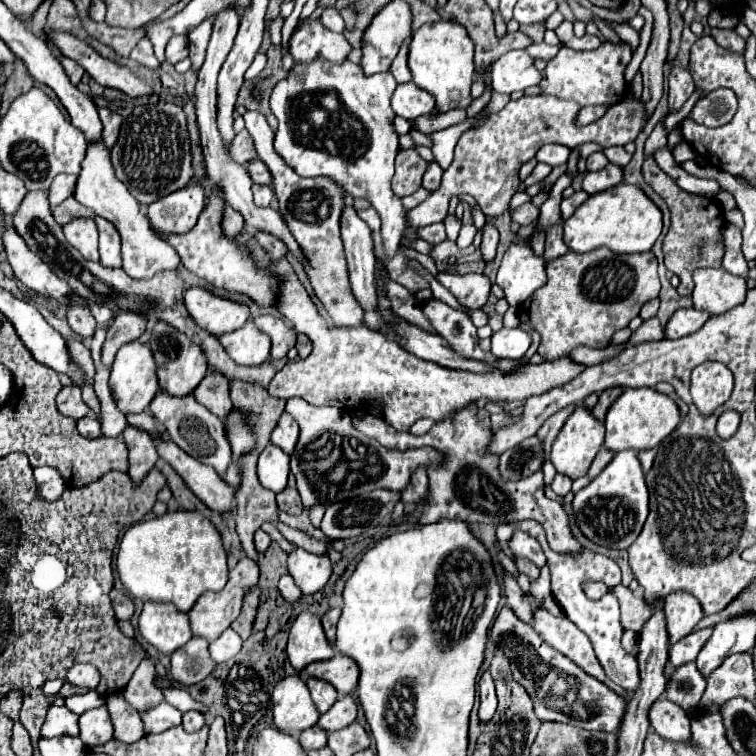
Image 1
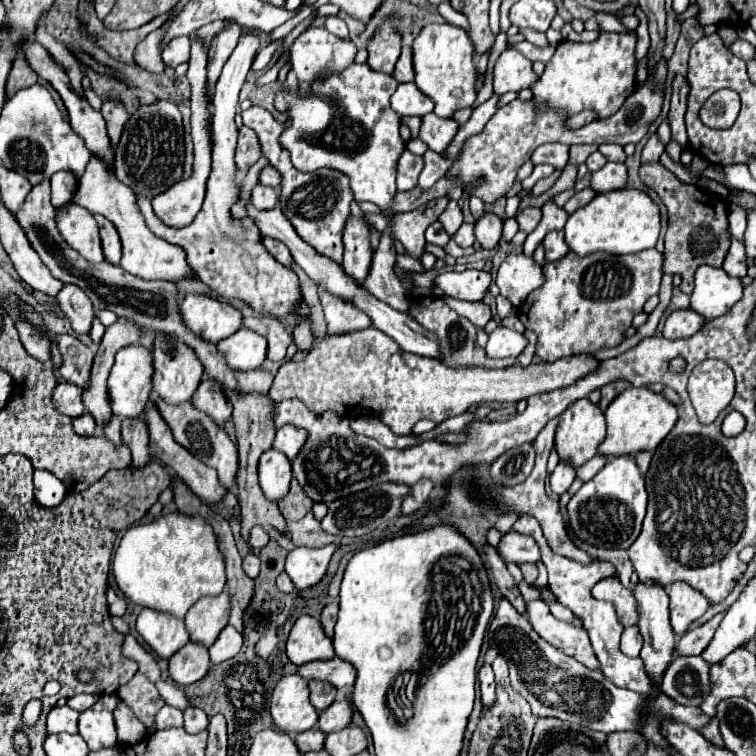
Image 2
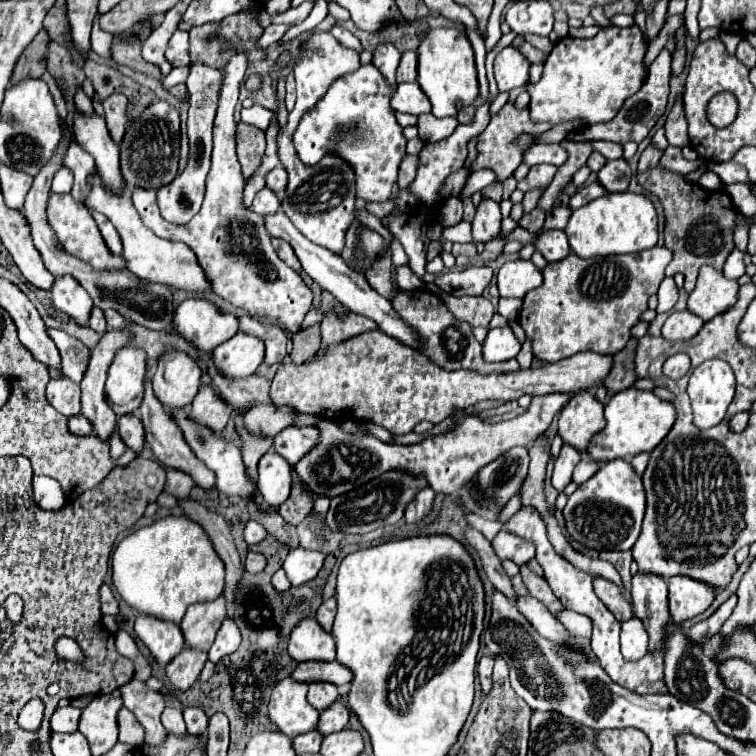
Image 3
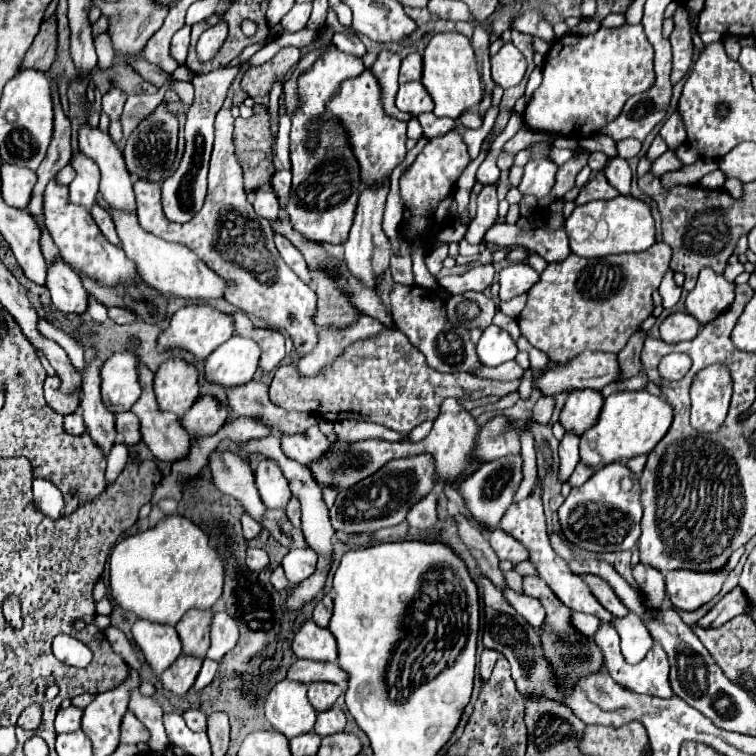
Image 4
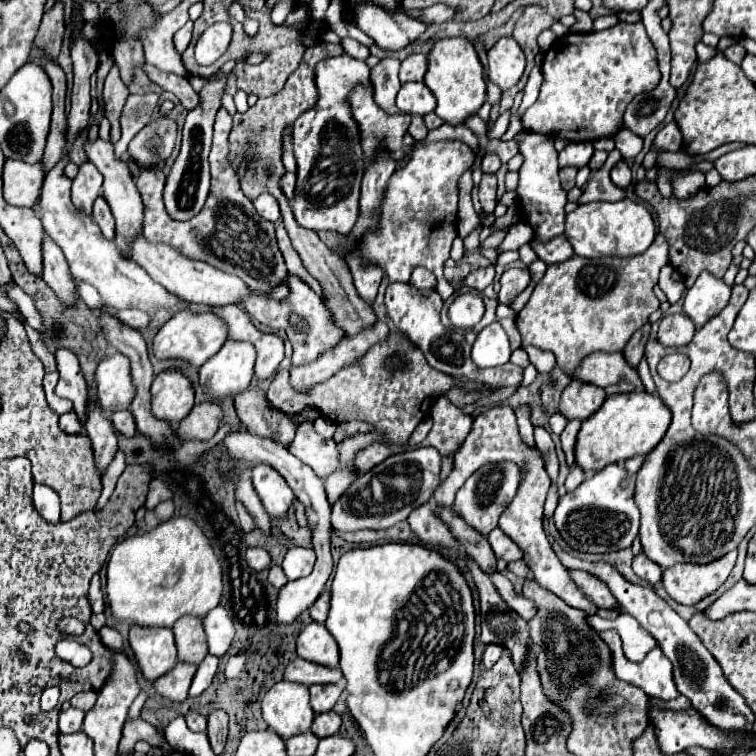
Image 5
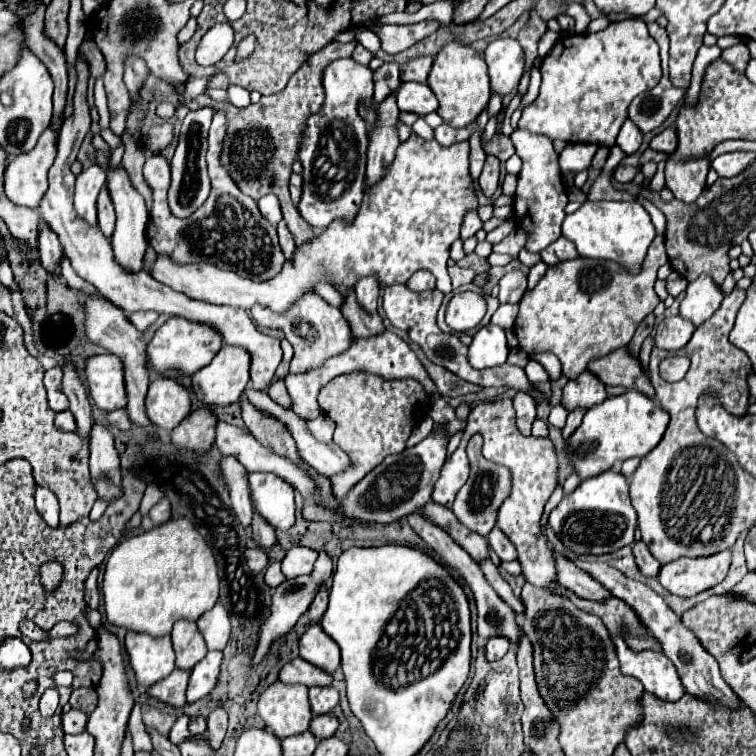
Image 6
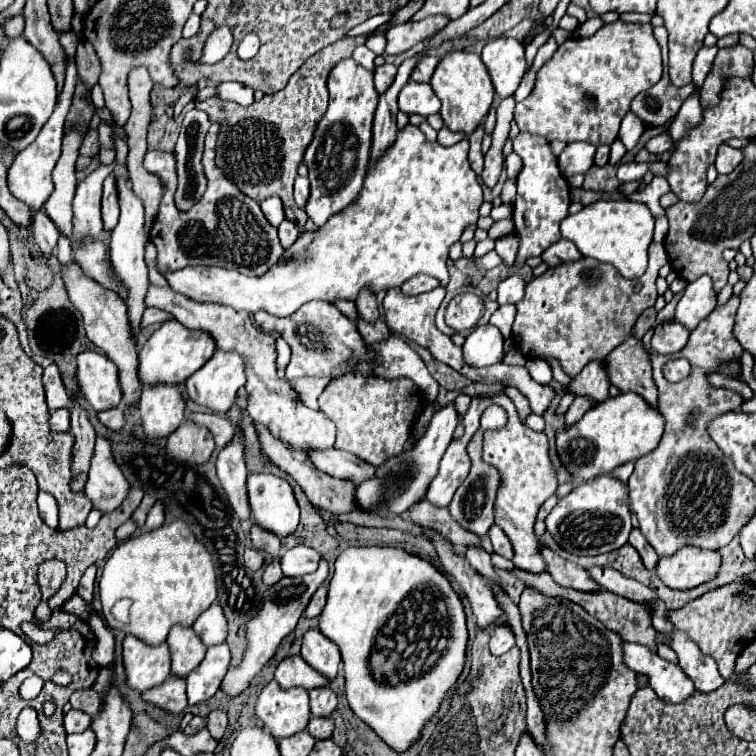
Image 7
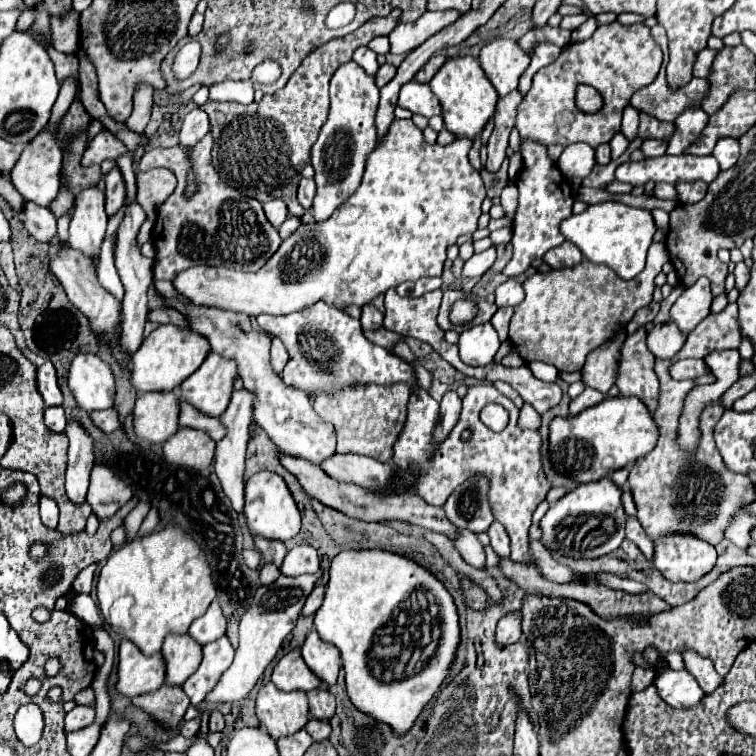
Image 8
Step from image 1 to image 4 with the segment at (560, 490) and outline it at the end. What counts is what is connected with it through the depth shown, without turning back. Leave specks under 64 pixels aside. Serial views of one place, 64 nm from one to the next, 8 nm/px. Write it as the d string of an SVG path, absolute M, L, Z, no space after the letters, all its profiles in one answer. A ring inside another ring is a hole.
M564 432L564 438L560 442L560 470L558 470L558 476L562 482L566 482L572 474L572 470L576 468L576 464L580 462L580 456L578 456L578 438L576 434L568 434Z

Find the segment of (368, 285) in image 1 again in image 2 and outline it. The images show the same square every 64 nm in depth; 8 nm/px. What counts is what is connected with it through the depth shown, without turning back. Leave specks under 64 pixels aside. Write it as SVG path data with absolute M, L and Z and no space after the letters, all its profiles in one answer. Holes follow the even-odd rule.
M350 216L344 228L344 260L342 260L344 270L356 282L362 284L368 274L370 262L372 262L370 232L362 220Z

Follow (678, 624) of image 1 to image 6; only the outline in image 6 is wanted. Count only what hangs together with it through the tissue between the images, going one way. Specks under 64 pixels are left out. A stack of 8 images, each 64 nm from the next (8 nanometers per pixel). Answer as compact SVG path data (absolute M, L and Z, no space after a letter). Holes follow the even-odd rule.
M730 552L712 554L708 558L676 558L674 562L662 564L658 580L660 584L682 598L694 596L706 588L716 586L728 572Z

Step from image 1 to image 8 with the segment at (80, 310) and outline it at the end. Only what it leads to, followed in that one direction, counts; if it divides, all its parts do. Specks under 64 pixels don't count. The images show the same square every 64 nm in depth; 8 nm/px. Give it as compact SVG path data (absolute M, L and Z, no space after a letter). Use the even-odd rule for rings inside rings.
M24 202L22 210L24 226L26 230L40 242L50 242L56 236L56 218L52 210L44 206L36 206L34 202Z

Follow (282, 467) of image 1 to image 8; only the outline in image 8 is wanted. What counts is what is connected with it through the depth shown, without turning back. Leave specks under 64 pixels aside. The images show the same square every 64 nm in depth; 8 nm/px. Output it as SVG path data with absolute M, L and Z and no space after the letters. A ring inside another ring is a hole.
M268 470L256 472L248 478L246 498L244 498L244 516L246 516L246 526L252 532L252 536L286 542L300 532L300 512L296 508L296 502L288 486L278 474L268 472Z

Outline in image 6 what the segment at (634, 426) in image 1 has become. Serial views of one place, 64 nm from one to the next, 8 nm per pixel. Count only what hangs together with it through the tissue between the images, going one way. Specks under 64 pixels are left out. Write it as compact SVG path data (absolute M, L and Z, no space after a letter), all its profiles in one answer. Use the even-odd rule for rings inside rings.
M624 392L620 396L610 396L602 404L594 406L584 414L582 424L572 432L572 438L564 442L566 456L574 472L586 480L602 474L608 468L618 466L628 458L646 456L662 438L670 416L664 414L656 402L646 398L640 392Z

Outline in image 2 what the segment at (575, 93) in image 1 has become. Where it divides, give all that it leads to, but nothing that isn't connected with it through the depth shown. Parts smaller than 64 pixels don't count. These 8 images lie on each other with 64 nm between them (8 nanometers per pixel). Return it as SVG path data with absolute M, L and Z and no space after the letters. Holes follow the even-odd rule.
M636 30L628 32L600 32L600 36L594 42L570 42L562 40L550 58L550 62L544 68L544 74L530 86L536 102L538 112L556 110L562 116L570 118L578 112L592 110L598 114L598 118L610 118L624 100L636 90Z

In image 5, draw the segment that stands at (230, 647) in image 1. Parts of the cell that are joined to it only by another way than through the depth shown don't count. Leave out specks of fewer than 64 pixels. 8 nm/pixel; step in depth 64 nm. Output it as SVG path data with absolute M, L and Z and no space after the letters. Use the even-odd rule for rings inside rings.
M216 606L204 616L204 632L208 638L208 652L214 656L226 654L234 638L234 626L228 612L222 606Z

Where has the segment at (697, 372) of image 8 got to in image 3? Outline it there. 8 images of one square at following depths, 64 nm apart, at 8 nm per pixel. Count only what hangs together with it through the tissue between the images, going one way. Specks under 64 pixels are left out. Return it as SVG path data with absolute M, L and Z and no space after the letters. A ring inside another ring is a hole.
M682 352L668 356L664 366L662 366L662 372L668 378L682 378L688 370L690 370L690 358L686 354L682 354Z

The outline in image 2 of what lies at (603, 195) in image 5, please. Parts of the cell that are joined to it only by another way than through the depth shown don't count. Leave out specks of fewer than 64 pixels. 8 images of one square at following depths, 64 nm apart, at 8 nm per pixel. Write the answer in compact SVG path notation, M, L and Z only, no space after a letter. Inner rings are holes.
M588 188L588 190L580 190L580 192L576 192L568 202L566 202L566 206L564 206L564 210L568 212L568 214L572 214L574 210L578 210L580 206L584 206L584 204L588 204L592 198L596 196L596 192L592 190L592 188Z

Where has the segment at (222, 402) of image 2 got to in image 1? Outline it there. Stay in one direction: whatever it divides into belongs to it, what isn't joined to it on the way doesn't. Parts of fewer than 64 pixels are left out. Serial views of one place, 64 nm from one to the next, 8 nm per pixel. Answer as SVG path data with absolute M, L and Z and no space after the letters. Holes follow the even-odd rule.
M208 372L204 376L200 386L194 390L194 398L222 420L232 412L230 382L218 372Z

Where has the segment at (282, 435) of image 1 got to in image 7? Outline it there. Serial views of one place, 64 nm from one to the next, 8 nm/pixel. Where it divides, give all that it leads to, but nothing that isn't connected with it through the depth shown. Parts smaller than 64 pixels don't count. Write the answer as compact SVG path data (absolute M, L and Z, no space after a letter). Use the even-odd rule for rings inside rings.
M330 448L324 452L310 452L308 456L312 458L312 462L318 470L330 474L332 478L350 480L354 484L374 478L376 470L378 470L378 466L368 466L368 462L364 462L362 458L356 458L354 454L342 452L336 448Z

